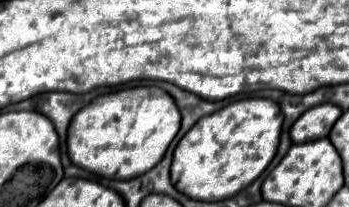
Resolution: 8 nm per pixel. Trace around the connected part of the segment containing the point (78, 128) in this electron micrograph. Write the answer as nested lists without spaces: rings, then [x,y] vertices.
[[[125,87],[95,97],[69,125],[67,151],[75,165],[107,179],[133,179],[151,171],[181,127],[175,99],[159,87]]]

